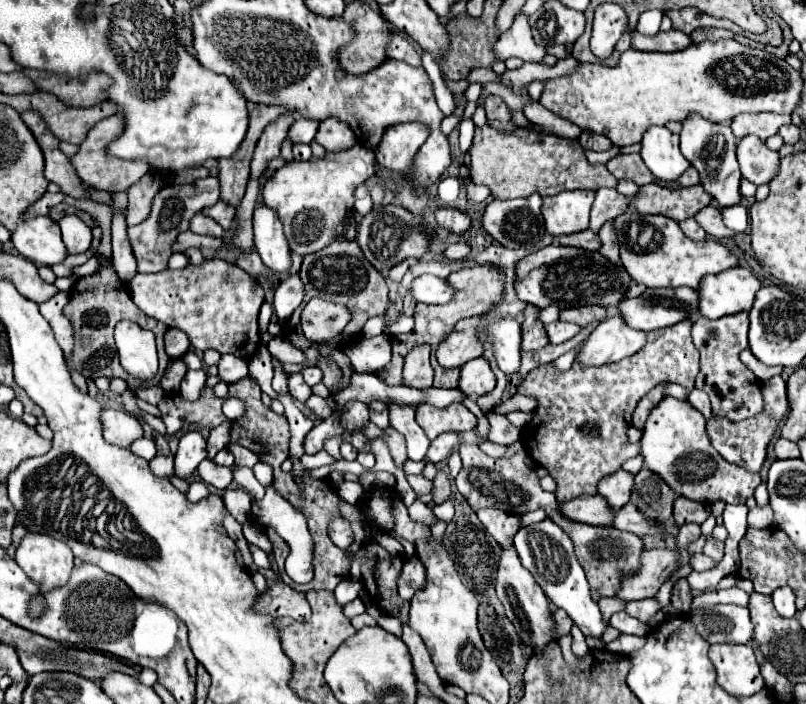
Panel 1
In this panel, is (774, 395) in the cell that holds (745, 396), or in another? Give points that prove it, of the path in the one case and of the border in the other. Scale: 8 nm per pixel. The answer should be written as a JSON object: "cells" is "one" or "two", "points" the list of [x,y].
{"cells":"two","points":[[713,416],[726,418],[734,423],[754,418],[764,410],[761,384]]}

